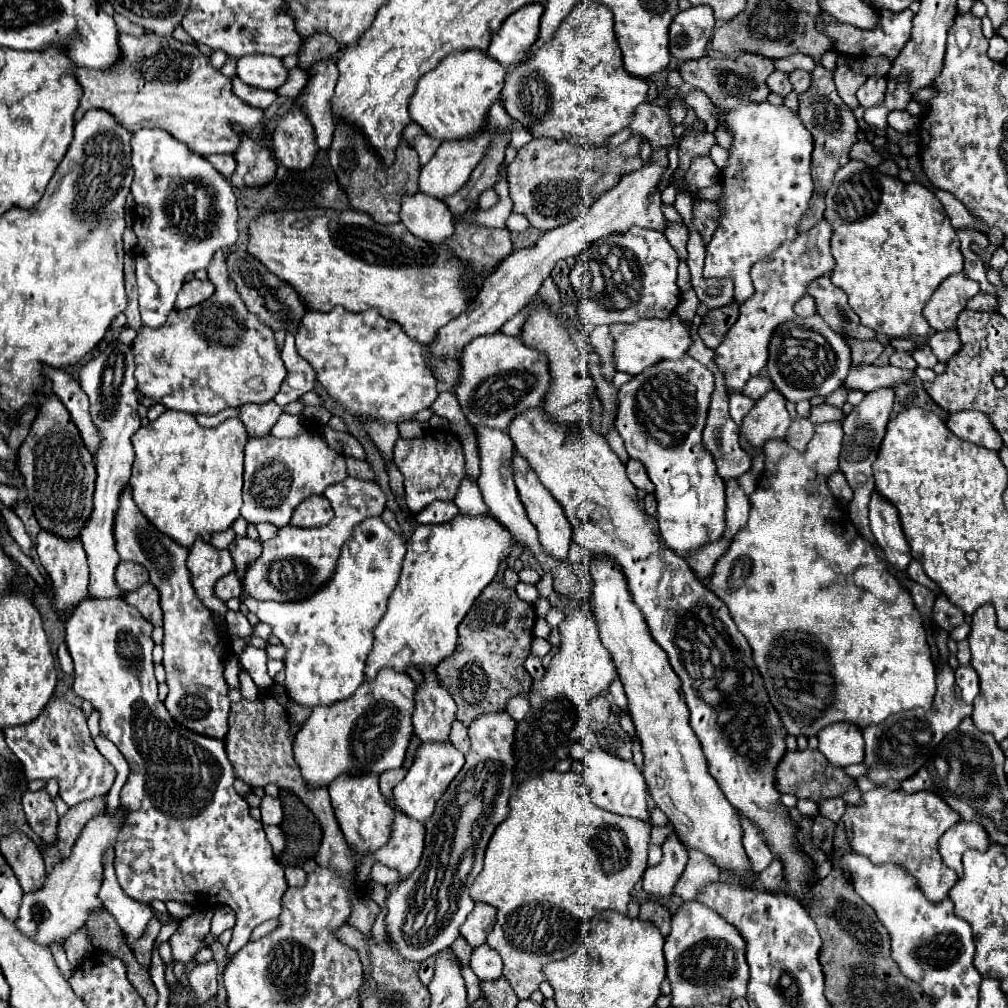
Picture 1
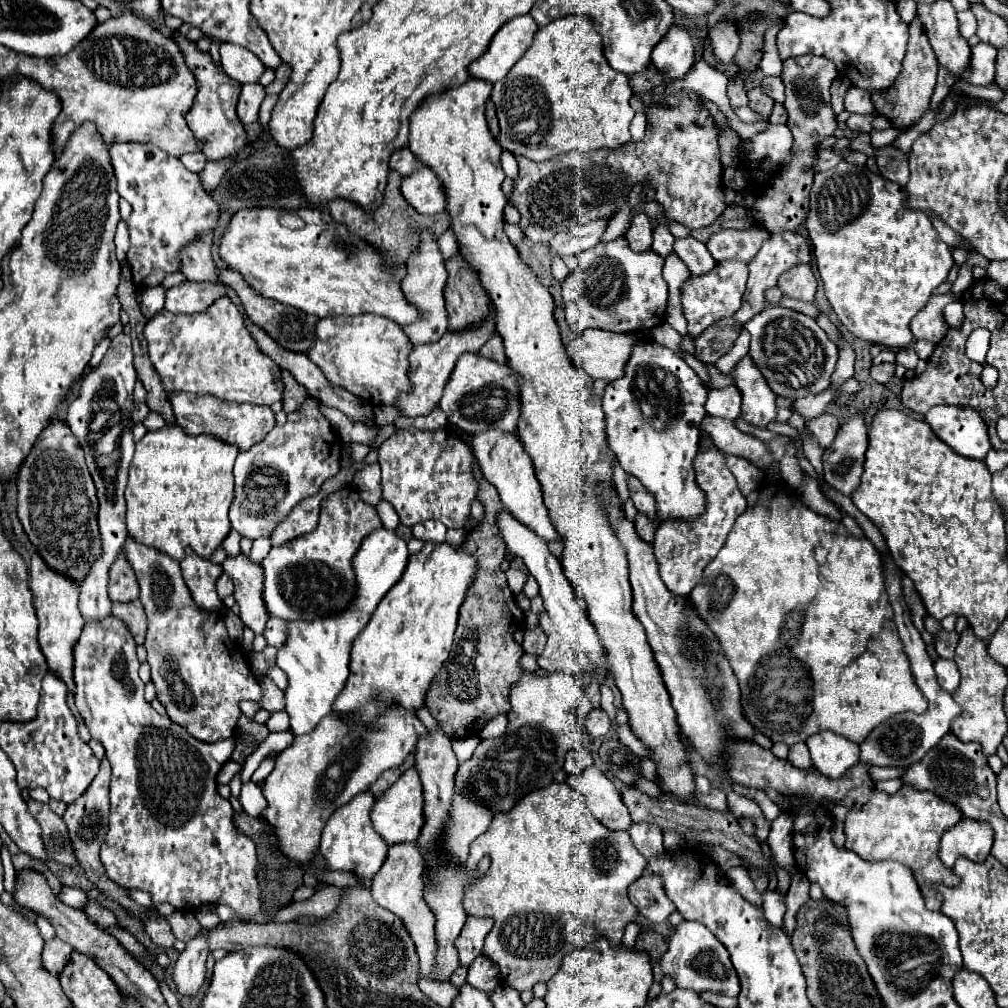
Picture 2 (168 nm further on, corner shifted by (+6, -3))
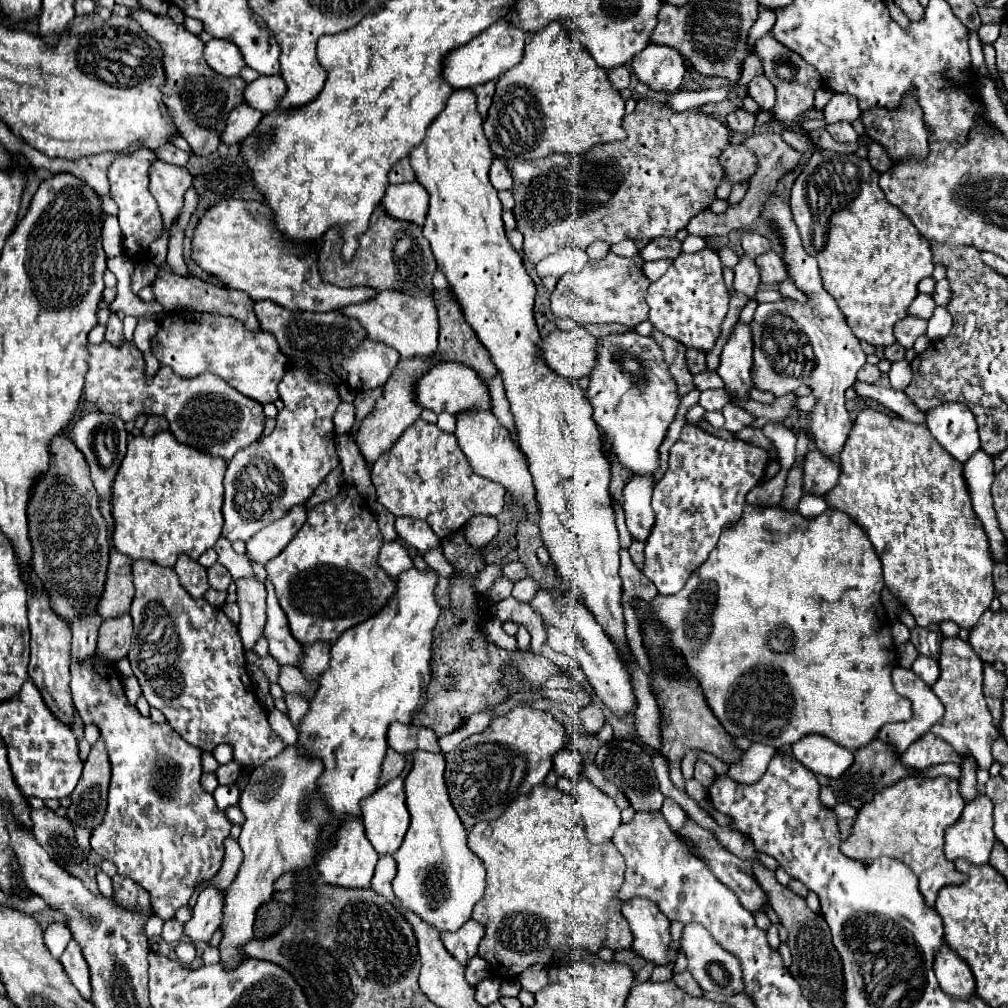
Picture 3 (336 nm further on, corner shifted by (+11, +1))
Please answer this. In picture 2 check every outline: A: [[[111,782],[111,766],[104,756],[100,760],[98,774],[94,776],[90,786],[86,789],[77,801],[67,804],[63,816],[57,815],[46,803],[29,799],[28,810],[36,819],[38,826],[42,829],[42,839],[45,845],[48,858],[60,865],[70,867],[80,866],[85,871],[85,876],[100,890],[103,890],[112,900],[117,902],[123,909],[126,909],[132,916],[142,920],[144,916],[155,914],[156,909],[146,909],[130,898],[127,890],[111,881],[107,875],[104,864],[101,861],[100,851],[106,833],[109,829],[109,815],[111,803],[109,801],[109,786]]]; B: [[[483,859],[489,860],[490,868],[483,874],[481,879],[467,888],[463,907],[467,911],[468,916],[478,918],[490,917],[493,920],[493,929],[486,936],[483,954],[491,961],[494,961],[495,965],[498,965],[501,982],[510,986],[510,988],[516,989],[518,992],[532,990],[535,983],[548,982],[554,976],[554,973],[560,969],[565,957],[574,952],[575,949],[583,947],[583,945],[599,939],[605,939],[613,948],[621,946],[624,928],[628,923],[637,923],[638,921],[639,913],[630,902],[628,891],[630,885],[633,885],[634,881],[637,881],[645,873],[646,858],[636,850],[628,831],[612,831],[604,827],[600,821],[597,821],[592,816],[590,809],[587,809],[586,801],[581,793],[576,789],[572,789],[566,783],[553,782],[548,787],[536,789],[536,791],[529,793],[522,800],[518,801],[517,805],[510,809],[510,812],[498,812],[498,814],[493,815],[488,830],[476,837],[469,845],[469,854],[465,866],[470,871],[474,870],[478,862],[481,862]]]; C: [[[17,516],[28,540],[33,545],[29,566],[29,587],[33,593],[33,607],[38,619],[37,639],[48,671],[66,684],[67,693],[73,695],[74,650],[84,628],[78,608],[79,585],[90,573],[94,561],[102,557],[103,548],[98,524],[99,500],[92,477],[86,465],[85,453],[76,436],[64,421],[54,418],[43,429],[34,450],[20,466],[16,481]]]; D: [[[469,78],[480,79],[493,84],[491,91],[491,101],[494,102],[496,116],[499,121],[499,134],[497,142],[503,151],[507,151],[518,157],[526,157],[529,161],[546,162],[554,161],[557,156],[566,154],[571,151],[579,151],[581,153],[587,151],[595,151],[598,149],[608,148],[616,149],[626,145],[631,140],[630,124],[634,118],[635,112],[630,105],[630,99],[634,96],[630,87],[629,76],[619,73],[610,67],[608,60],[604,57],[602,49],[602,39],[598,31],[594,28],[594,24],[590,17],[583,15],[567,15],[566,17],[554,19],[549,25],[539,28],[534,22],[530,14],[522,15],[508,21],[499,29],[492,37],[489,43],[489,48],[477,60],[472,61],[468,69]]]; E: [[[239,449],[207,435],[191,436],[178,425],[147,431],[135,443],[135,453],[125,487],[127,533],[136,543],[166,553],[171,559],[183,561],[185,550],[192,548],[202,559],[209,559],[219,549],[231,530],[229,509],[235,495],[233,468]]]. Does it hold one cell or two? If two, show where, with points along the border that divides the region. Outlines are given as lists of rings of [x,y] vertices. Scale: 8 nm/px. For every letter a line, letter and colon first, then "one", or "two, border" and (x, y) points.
A: two, border (63, 816), (62, 820), (67, 827), (73, 853), (79, 864)
B: one
C: two, border (34, 553), (48, 567), (78, 586)
D: two, border (538, 27), (533, 35), (532, 42), (524, 54), (502, 78), (493, 84)
E: one

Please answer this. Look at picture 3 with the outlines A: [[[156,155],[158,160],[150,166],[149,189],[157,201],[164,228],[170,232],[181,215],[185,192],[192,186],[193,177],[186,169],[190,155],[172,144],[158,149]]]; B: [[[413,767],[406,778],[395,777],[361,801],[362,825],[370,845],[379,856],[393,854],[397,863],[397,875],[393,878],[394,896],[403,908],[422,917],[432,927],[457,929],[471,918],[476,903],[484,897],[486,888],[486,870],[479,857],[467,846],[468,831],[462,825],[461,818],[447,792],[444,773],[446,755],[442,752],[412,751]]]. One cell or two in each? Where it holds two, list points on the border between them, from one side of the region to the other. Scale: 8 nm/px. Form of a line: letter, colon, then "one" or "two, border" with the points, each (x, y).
A: two, border (158, 160), (172, 164), (185, 167)
B: two, border (405, 778), (405, 804), (410, 820), (402, 842), (391, 853)

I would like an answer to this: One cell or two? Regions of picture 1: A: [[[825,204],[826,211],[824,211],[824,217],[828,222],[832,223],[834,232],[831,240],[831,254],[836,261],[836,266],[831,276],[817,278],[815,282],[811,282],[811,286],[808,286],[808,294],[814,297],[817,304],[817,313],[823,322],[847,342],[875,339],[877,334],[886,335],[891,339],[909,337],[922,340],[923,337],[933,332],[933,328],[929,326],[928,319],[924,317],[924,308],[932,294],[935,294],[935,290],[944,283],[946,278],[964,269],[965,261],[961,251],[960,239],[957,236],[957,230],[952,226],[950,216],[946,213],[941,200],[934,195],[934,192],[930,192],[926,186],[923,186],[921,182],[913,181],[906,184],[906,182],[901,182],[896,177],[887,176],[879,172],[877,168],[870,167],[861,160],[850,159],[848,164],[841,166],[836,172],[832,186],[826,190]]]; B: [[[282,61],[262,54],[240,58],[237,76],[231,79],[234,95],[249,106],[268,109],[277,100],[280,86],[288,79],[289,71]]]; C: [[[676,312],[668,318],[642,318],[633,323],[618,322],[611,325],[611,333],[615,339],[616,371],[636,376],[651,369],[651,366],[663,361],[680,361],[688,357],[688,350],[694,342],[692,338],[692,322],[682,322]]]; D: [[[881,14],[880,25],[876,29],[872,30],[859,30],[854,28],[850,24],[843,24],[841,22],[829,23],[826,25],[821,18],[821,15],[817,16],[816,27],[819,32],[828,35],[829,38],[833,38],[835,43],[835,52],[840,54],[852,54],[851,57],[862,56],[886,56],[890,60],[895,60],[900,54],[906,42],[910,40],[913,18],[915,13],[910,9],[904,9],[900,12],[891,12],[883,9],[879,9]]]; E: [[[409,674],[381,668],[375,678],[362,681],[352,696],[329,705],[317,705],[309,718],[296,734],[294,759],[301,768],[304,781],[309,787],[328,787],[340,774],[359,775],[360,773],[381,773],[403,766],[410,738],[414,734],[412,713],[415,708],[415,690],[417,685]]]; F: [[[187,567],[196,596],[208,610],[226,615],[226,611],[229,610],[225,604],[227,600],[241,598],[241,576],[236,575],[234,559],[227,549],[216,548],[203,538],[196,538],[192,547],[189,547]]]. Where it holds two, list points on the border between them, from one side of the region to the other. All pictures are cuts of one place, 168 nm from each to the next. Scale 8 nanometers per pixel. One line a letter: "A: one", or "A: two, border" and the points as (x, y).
A: two, border (829, 276), (829, 279), (846, 295), (848, 304), (859, 317), (859, 321), (876, 334)
B: two, border (237, 74), (241, 81), (249, 85), (276, 92)
C: one
D: one
E: one
F: two, border (234, 571), (222, 575), (213, 586), (214, 594), (224, 603)

